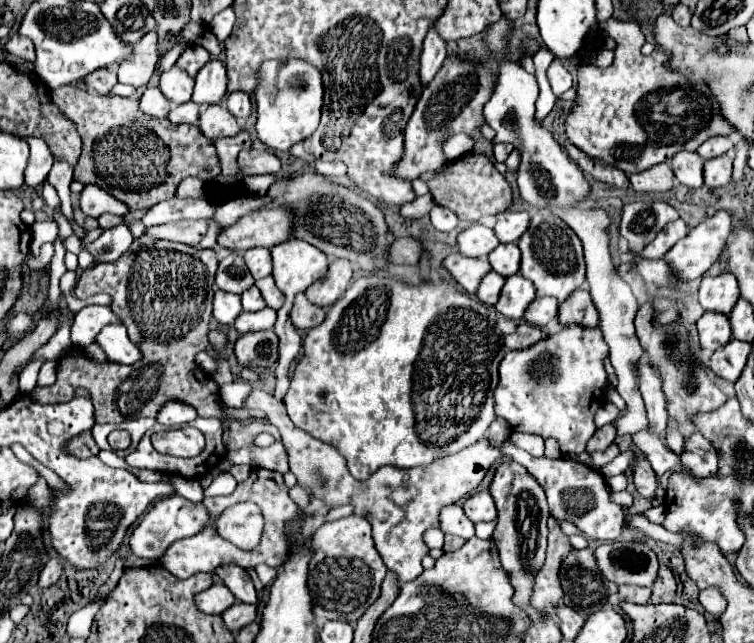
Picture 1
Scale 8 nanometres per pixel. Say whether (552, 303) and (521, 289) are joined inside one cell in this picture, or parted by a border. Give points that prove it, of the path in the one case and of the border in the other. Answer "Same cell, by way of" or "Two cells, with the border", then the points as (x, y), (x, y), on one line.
Two cells, with the border (522, 320), (524, 314), (526, 313), (526, 310), (529, 309), (530, 304), (532, 304), (532, 302), (537, 297)

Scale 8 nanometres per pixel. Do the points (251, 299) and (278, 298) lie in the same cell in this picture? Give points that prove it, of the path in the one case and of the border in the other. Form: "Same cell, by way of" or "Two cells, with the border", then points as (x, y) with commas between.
Two cells, with the border (255, 285), (258, 287), (258, 290), (260, 290), (260, 292), (262, 293), (262, 296), (266, 301), (267, 307)

